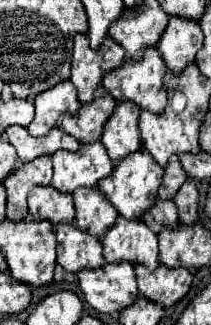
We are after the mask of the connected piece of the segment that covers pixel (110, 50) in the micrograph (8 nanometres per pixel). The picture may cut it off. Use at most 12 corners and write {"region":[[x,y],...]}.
{"region":[[75,39],[71,81],[91,103],[103,75],[125,63],[125,49],[105,39],[99,51]]}

